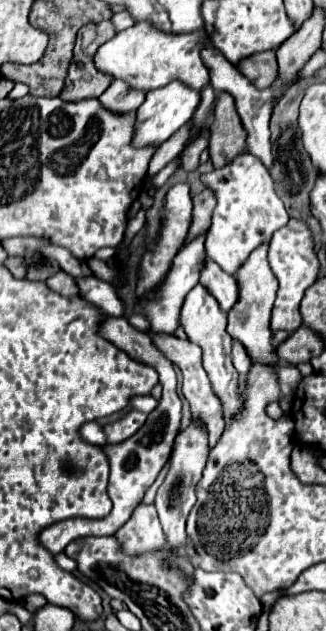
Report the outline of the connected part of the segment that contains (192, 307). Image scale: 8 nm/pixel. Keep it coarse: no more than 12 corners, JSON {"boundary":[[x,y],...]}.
{"boundary":[[196,284],[180,326],[230,424],[244,410],[232,338],[218,302]]}

